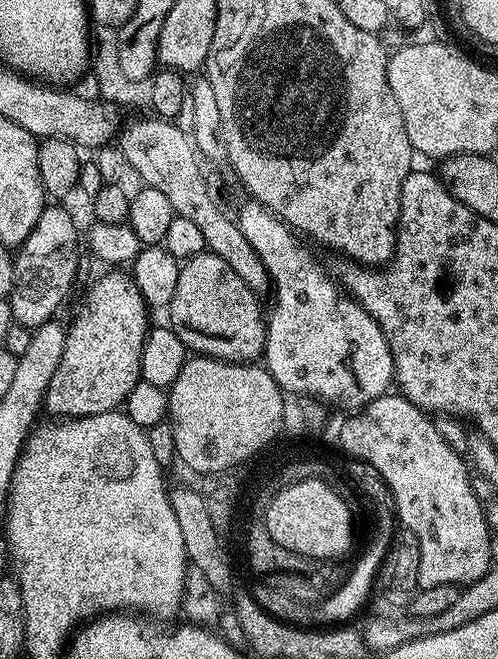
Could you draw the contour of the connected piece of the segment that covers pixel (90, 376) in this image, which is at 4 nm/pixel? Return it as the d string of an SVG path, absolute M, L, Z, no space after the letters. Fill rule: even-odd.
M112 270L109 276L104 276L88 294L88 302L84 313L71 326L66 340L66 350L62 352L62 362L58 362L58 370L54 370L54 378L50 378L48 393L44 395L44 408L56 418L79 418L115 412L123 405L124 400L134 390L141 380L140 359L144 342L148 338L149 309L136 288L135 281L120 270Z

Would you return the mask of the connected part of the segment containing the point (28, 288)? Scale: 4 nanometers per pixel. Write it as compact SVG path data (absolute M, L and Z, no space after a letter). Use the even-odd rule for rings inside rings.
M45 207L34 230L30 230L30 234L15 253L16 285L10 297L12 318L15 323L25 324L26 327L35 330L57 315L60 303L67 298L68 291L76 280L76 267L80 264L80 240L82 244L81 233L80 236L76 233L76 220L66 209Z

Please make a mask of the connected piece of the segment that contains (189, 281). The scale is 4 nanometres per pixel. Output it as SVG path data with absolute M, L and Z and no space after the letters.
M199 252L197 256L191 256L189 260L183 261L178 274L178 286L174 286L174 298L168 303L166 309L167 315L172 315L170 327L172 331L178 334L178 338L184 343L185 349L191 350L193 353L201 356L215 356L217 360L231 360L233 362L252 362L257 359L264 351L264 338L266 335L266 316L262 311L260 313L260 304L256 301L257 293L242 278L238 278L238 274L234 272L222 258L215 256L213 252Z

